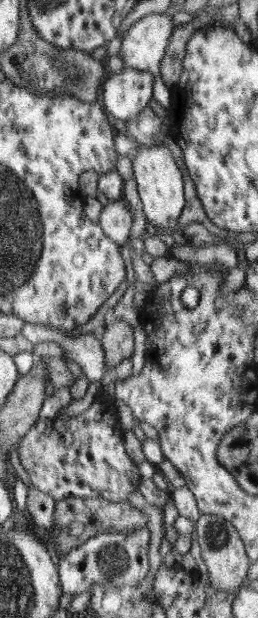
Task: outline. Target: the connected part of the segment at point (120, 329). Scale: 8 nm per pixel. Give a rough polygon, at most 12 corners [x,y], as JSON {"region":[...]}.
{"region":[[110,318],[101,345],[106,371],[133,355],[133,329]]}

